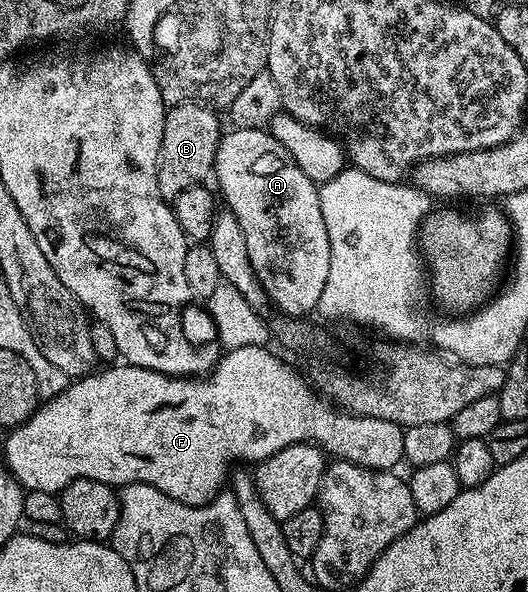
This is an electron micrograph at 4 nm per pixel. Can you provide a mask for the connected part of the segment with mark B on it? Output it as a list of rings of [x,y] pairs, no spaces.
[[[195,102],[175,103],[165,111],[158,166],[161,190],[178,192],[199,186],[209,179],[215,169],[217,146],[222,133],[215,114],[217,113],[211,107]]]

